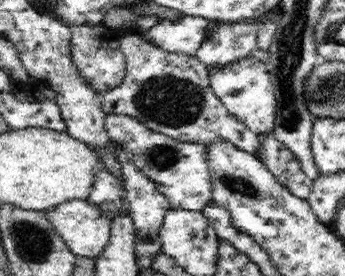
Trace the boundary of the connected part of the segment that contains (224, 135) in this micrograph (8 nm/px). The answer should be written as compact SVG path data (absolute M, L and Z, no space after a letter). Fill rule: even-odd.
M137 33L123 36L120 48L126 57L126 74L117 87L100 94L101 107L106 114L127 114L141 121L149 129L180 142L205 145L209 141L222 138L227 143L233 143L243 151L256 155L260 148L260 134L253 133L234 114L229 113L211 89L208 67L204 66L196 55L171 53L159 49L156 45L146 43Z

